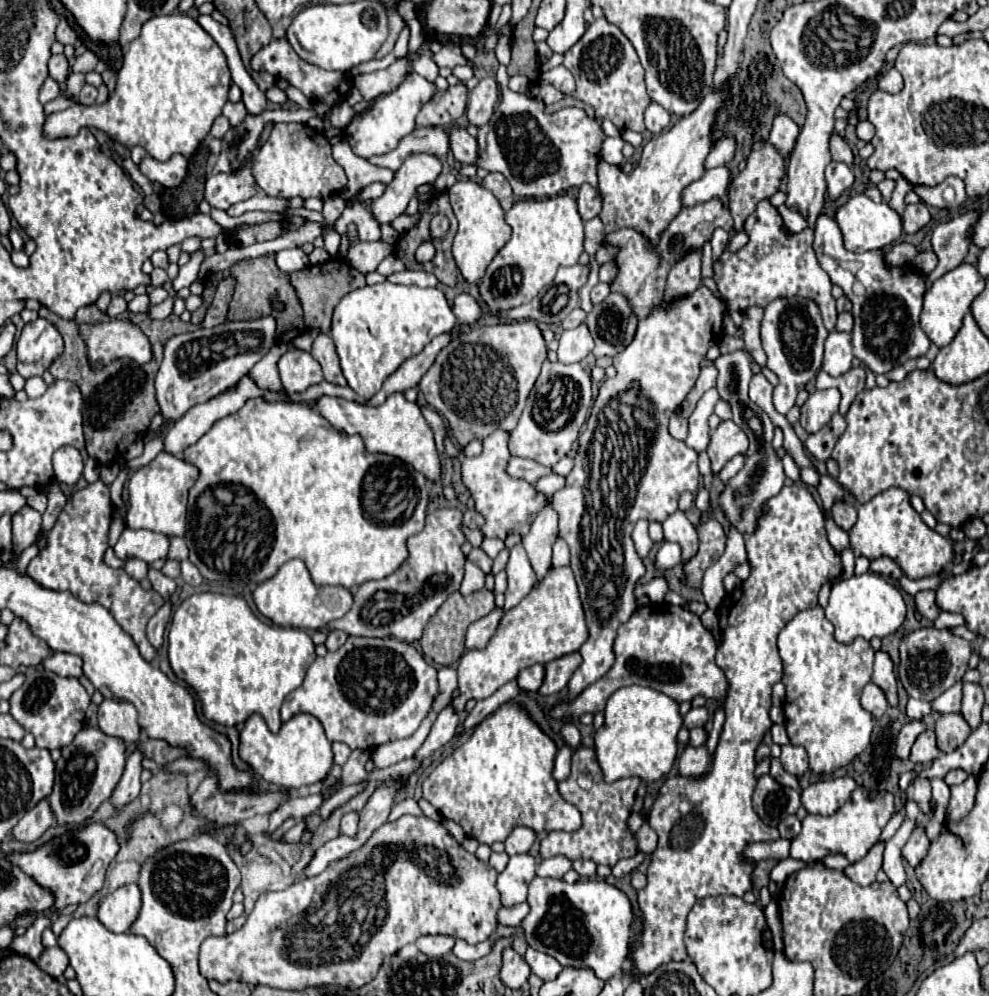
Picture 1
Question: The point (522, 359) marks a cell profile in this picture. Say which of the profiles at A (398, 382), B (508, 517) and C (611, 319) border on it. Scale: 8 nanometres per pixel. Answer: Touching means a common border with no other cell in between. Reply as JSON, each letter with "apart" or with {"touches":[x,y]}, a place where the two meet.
{"A":{"touches":[437,355]},"B":{"touches":[495,431]},"C":"apart"}

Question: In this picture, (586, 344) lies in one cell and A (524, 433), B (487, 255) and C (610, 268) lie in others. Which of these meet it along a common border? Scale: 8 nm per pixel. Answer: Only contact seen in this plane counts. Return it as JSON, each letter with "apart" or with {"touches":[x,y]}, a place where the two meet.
{"A":{"touches":[569,363]},"B":"apart","C":"apart"}

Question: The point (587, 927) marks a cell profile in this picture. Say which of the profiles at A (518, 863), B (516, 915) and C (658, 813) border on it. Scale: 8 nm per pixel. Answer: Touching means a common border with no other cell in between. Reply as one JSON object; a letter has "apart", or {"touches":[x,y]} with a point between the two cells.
{"A":{"touches":[528,886]},"B":{"touches":[527,913]},"C":{"touches":[629,954]}}

